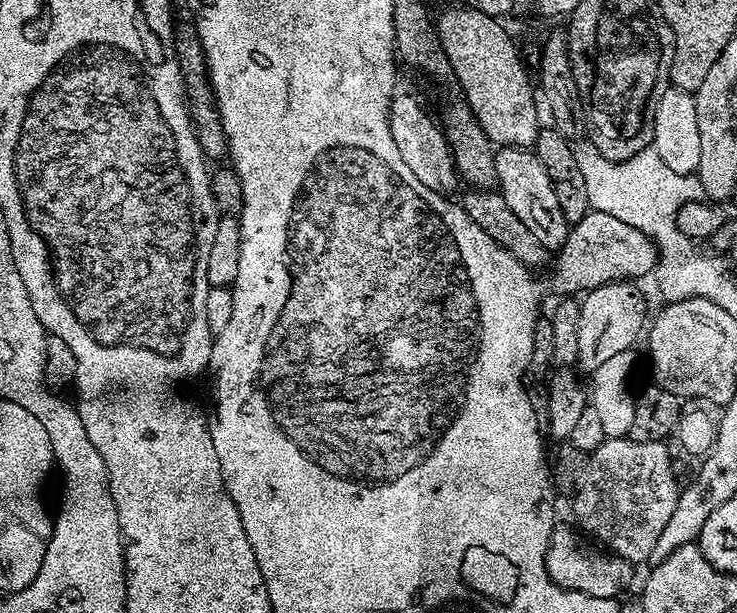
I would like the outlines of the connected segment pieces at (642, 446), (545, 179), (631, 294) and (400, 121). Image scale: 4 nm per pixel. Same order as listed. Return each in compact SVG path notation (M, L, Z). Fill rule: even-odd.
M608 438L602 446L598 446L598 450L590 453L586 475L575 490L576 501L572 504L573 510L576 511L577 522L575 523L612 555L622 557L633 566L639 566L644 559L647 561L651 557L654 546L658 542L658 536L662 534L662 530L666 530L666 524L674 515L681 491L682 484L676 479L672 469L672 459L668 453L667 443Z
M500 148L496 155L496 184L498 191L504 196L506 205L519 220L530 229L530 234L542 242L549 250L560 250L568 240L570 225L562 214L562 206L558 206L558 194L554 194L554 186L550 182L550 174L546 174L546 166L536 156L535 151L526 148Z
M613 282L611 284L595 285L595 287L593 287L591 291L585 295L589 296L586 297L585 300L583 298L579 301L580 317L578 318L578 354L576 364L579 365L579 367L584 367L585 373L591 374L591 372L594 370L598 370L598 366L602 366L602 362L607 362L609 358L614 358L614 354L622 354L623 352L629 351L629 349L633 347L631 344L634 343L635 340L639 338L639 336L641 339L642 333L645 331L646 320L644 324L644 300L642 297L640 297L639 290L636 289L634 285L628 283L632 282Z
M393 95L391 115L394 146L398 146L398 154L402 154L406 166L410 166L414 178L418 178L422 186L430 186L430 190L435 192L451 193L451 188L458 184L458 175L441 125L428 117L427 110L414 97L400 95Z

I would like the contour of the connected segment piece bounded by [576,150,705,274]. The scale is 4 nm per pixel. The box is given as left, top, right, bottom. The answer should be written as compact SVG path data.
M595 150L577 151L576 157L578 166L582 166L582 178L586 178L589 209L593 213L601 212L609 216L616 220L617 225L625 224L645 232L660 255L654 274L684 274L684 258L698 258L701 249L694 246L691 239L678 242L679 232L674 232L674 228L682 228L678 217L683 204L694 204L705 199L699 175L674 174L674 170L670 170L670 166L666 166L654 150L639 152L619 162L608 160Z

